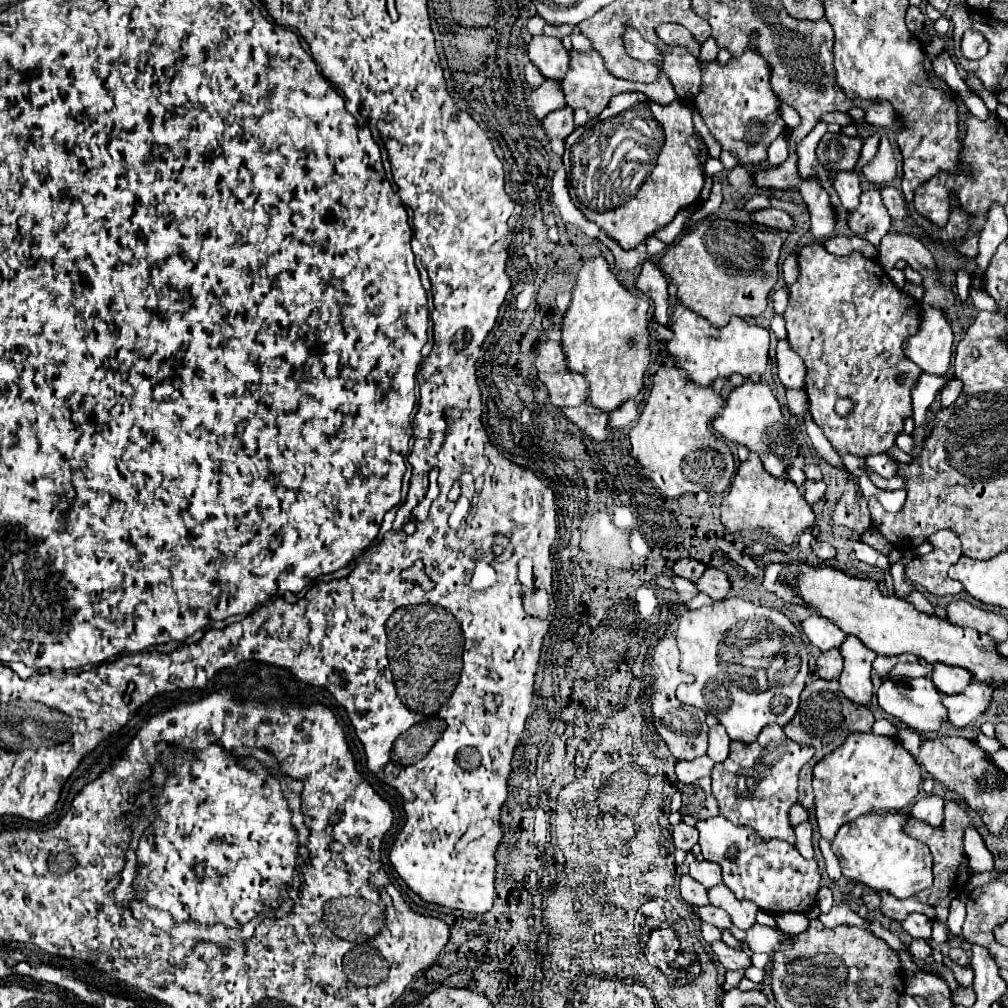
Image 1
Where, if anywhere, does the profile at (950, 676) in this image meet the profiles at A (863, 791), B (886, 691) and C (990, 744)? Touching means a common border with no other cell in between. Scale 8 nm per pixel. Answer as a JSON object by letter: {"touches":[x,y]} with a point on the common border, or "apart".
{"A":"apart","B":{"touches":[935,686]},"C":"apart"}

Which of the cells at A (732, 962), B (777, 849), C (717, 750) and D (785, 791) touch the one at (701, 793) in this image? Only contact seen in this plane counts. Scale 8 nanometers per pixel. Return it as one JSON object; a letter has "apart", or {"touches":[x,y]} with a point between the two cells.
{"A":"apart","B":{"touches":[705,819]},"C":"apart","D":{"touches":[713,796]}}

